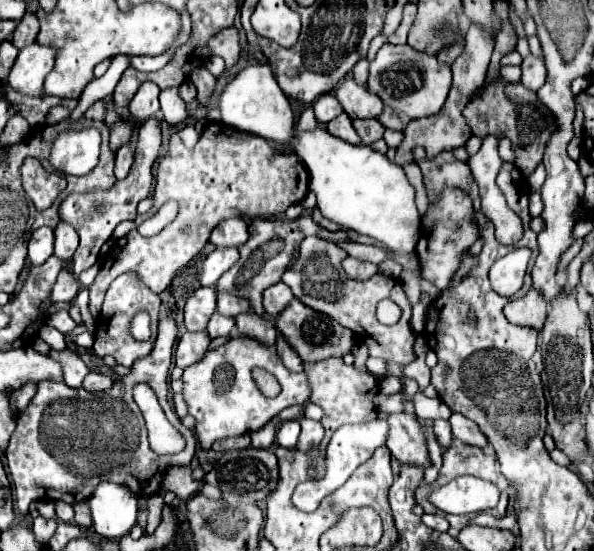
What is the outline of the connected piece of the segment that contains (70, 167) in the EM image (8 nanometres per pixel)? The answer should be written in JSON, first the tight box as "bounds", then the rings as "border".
{"bounds":[50,128,102,174],"border":[[[80,128],[80,130],[64,130],[54,138],[50,164],[58,172],[68,174],[88,174],[100,158],[102,136],[96,128]]]}

